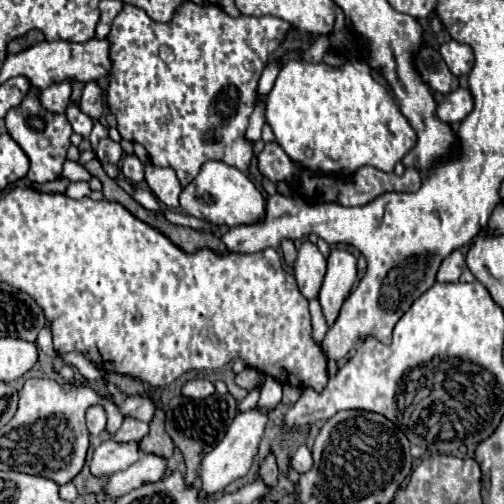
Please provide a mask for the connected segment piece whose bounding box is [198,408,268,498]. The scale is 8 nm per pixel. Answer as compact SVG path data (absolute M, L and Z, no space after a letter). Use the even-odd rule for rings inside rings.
M252 408L250 412L238 414L234 418L234 422L230 424L226 436L222 438L222 442L208 454L204 454L202 458L202 466L200 466L200 478L202 478L202 486L198 490L200 498L206 496L214 496L218 492L224 492L224 488L236 480L240 480L242 476L246 476L246 472L252 466L252 460L258 454L258 446L260 446L260 438L264 434L264 426L266 426L268 414L264 410Z

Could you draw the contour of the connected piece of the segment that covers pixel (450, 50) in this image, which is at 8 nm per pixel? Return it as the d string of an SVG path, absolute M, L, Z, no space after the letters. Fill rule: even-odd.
M450 40L448 44L440 46L440 54L442 54L444 62L448 64L448 68L456 76L468 74L470 68L474 66L474 54L472 54L472 48L468 44L460 44L456 40Z

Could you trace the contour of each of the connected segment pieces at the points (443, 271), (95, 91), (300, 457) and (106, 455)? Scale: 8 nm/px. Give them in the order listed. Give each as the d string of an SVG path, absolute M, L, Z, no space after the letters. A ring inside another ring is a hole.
M454 250L448 258L444 258L440 270L438 270L438 282L458 282L464 268L464 254L460 250Z
M88 82L82 90L82 98L80 98L80 110L84 114L88 114L92 120L98 120L102 116L104 104L102 104L102 90L96 82Z
M304 444L290 454L290 468L294 468L300 474L308 472L312 468L312 454Z
M104 440L98 448L94 448L90 472L92 476L112 476L114 472L126 470L134 460L140 458L138 444L114 444L114 440Z

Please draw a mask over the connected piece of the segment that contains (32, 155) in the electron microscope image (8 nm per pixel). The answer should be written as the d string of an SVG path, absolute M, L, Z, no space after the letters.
M30 88L28 94L22 98L22 102L16 108L10 108L10 112L6 114L6 128L8 134L18 142L18 146L26 152L26 156L30 158L30 170L28 170L28 180L30 182L50 182L60 178L62 172L62 164L66 160L66 150L70 146L70 122L66 120L66 114L54 114L48 112L38 98L40 90L38 88Z

